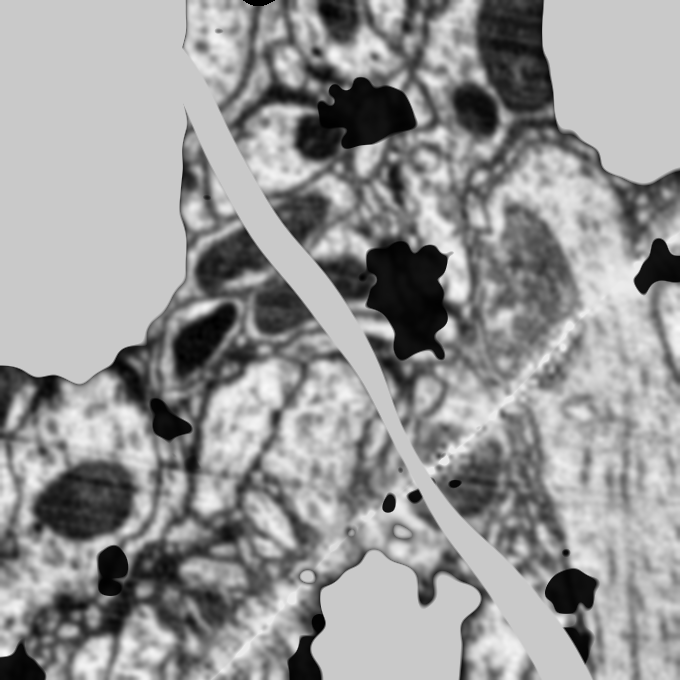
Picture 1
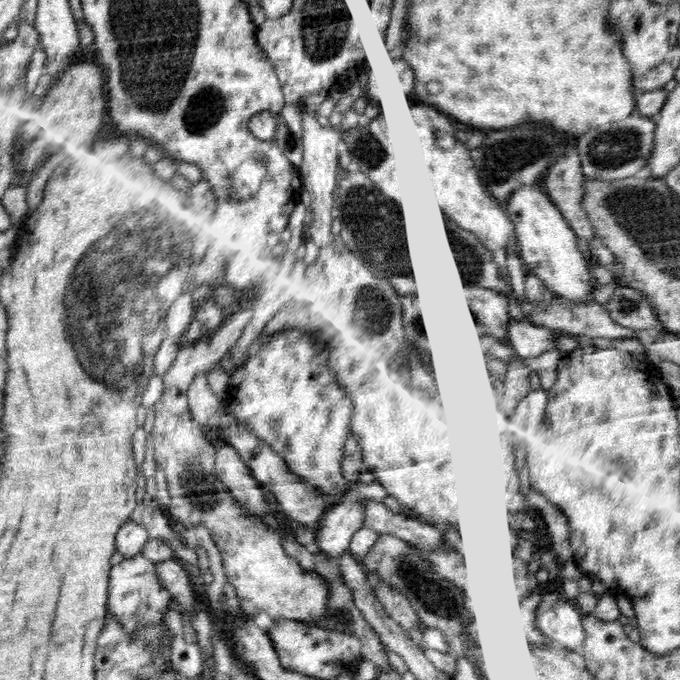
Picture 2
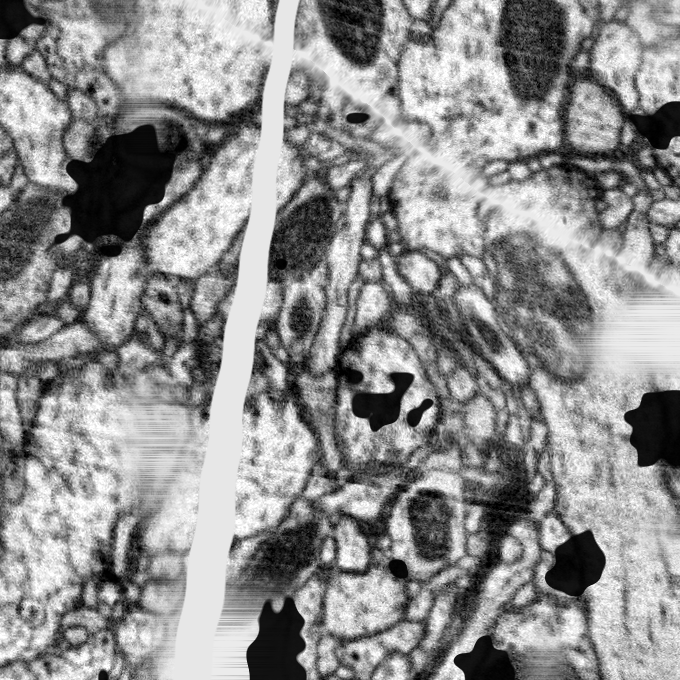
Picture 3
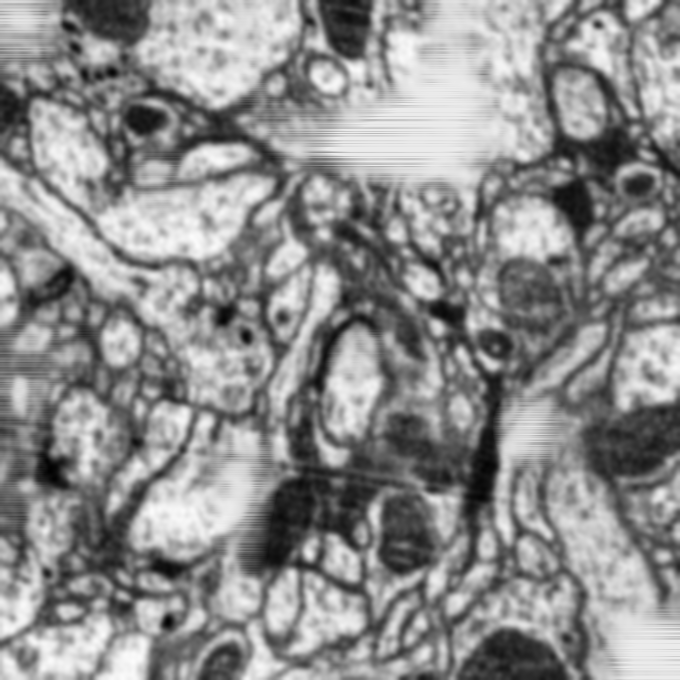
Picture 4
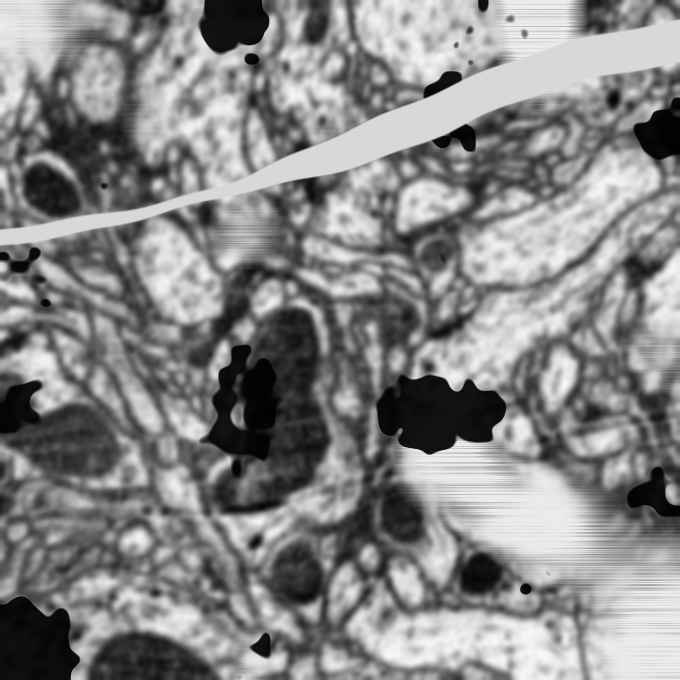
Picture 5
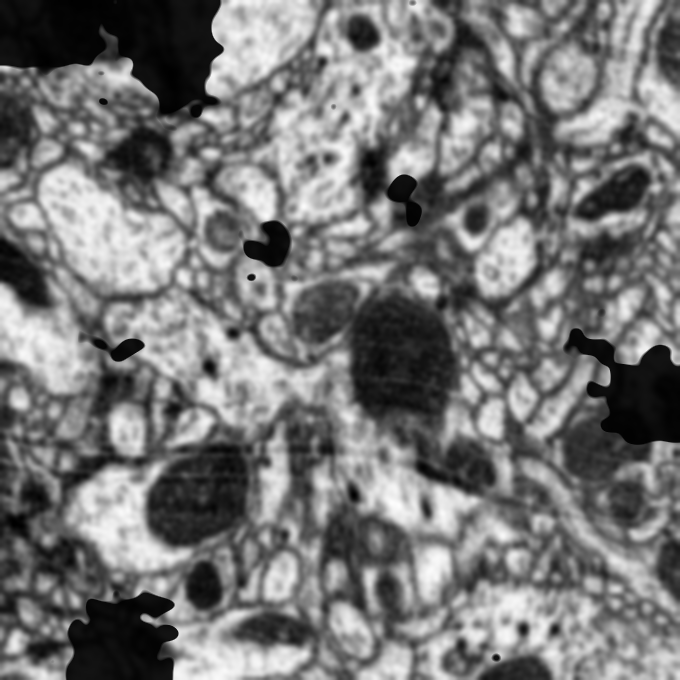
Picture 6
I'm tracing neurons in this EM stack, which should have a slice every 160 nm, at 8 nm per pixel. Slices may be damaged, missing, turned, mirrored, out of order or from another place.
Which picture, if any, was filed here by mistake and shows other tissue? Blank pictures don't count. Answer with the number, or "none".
none

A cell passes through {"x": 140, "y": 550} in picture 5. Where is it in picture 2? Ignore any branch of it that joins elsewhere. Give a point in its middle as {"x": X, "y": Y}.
{"x": 135, "y": 598}

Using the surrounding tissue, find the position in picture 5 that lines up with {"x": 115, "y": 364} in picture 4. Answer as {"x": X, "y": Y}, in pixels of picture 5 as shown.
{"x": 558, "y": 366}

